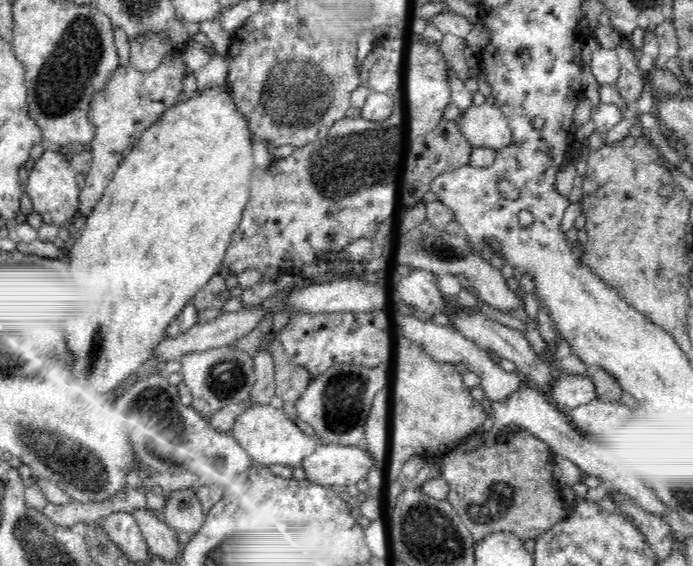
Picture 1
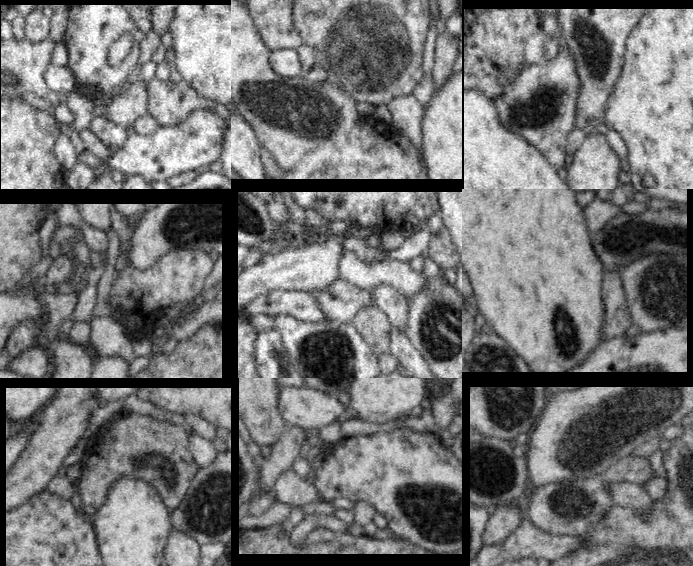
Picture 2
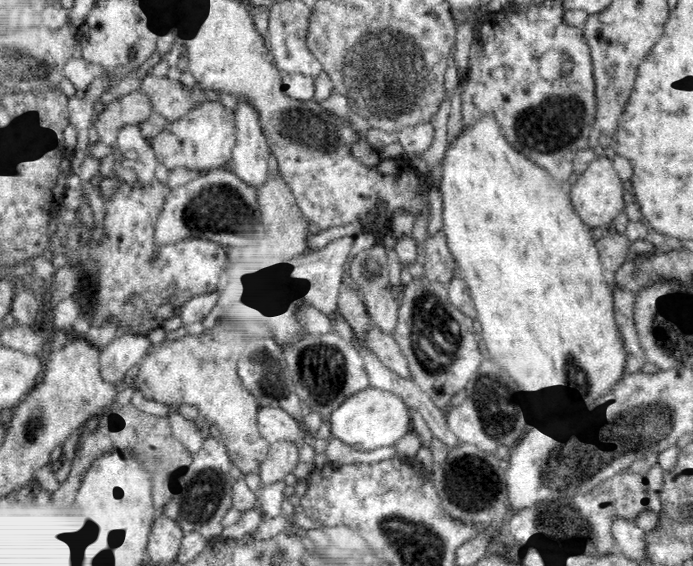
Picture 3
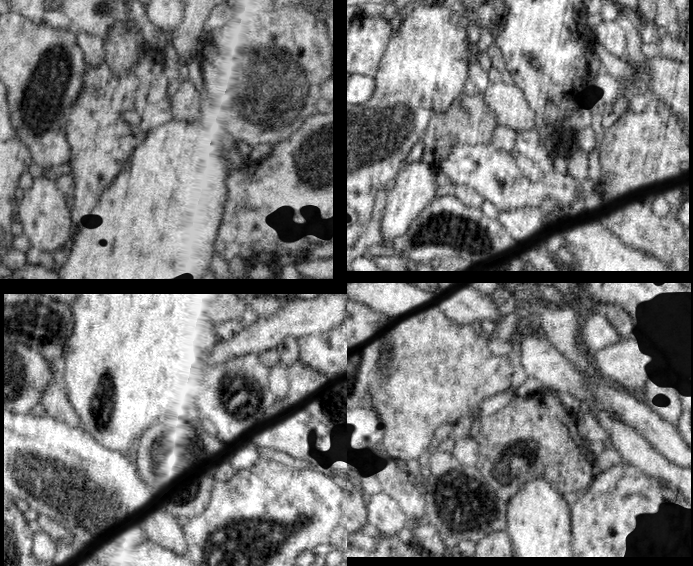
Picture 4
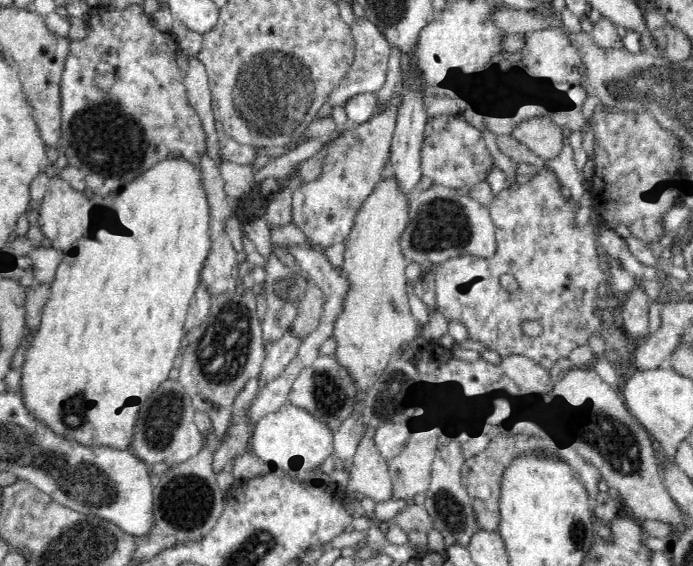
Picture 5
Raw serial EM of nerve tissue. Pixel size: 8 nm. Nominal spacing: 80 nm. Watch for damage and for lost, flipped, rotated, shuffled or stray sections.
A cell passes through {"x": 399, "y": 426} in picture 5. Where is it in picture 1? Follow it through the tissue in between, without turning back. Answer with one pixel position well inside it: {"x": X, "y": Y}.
{"x": 337, "y": 466}

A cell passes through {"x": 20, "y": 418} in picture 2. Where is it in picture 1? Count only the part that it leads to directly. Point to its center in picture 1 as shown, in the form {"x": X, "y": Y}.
{"x": 604, "y": 419}

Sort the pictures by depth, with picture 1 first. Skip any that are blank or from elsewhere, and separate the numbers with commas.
1, 4, 2, 3, 5

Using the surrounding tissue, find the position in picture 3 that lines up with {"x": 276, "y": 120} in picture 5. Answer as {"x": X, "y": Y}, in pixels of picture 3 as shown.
{"x": 383, "y": 101}

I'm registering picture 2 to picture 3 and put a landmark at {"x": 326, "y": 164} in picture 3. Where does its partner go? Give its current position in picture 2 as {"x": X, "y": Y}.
{"x": 316, "y": 140}

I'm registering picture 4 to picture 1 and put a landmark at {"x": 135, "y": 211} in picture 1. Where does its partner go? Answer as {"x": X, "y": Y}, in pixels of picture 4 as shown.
{"x": 124, "y": 231}

